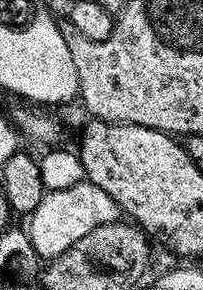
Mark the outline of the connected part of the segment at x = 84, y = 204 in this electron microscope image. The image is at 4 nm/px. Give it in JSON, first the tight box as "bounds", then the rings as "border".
{"bounds":[28,185,120,260],"border":[[[90,185],[69,193],[47,193],[43,202],[36,208],[29,219],[28,233],[39,259],[53,260],[64,256],[64,252],[80,244],[80,240],[84,240],[88,232],[96,232],[96,228],[119,221],[120,211],[108,192],[102,190],[101,185]]]}

